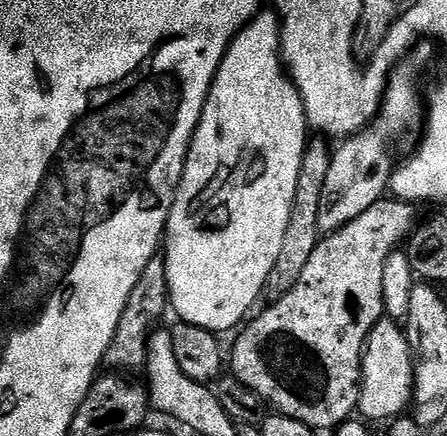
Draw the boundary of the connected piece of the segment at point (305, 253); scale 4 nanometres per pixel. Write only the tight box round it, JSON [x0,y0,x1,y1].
[265,140,332,303]

